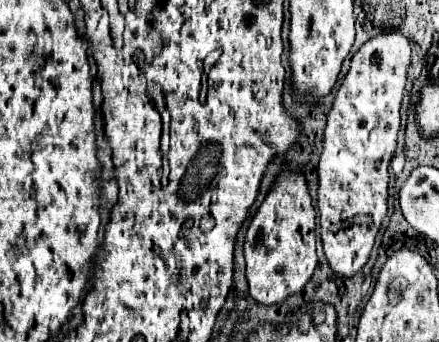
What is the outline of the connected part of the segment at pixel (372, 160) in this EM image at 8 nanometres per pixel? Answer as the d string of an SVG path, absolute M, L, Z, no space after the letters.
M392 31L392 33L380 33L372 39L368 39L352 57L352 63L350 63L350 69L346 73L346 77L342 79L340 87L338 87L338 93L336 93L336 99L332 103L332 109L328 113L328 123L326 123L326 133L324 133L324 151L320 155L320 163L318 163L318 177L320 177L320 189L318 189L317 207L320 215L321 226L321 239L324 243L324 253L326 253L326 259L328 259L328 265L332 267L332 271L336 271L338 275L342 277L352 277L354 273L358 273L364 263L368 261L368 255L370 255L370 249L374 245L374 239L376 239L376 233L380 229L380 223L382 219L386 217L388 211L388 163L394 155L394 149L396 149L396 135L398 135L398 129L400 129L400 105L402 105L402 93L404 93L404 83L406 83L406 69L410 65L410 45L408 45L408 39L400 33L400 31Z

